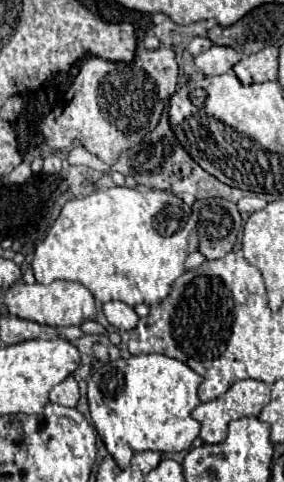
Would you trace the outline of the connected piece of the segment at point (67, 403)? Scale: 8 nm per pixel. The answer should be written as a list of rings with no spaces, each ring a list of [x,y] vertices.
[[[69,375],[65,381],[55,385],[49,393],[49,399],[63,407],[75,407],[79,401],[79,387],[77,387],[77,381],[73,379],[73,375]]]

